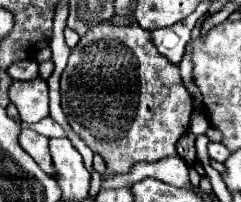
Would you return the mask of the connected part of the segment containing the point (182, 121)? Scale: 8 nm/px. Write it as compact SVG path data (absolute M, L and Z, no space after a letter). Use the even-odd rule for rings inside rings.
M101 22L97 24L95 28L91 28L81 40L79 44L71 50L71 56L69 56L69 62L67 62L67 68L63 70L61 74L61 108L67 116L67 122L71 124L71 128L81 136L81 140L95 152L99 154L103 160L105 160L105 166L107 166L107 172L105 174L127 174L133 164L137 162L157 162L161 158L167 158L167 156L177 156L177 150L175 150L175 144L177 140L189 130L189 118L191 118L191 112L193 112L193 98L189 96L189 92L185 90L183 82L181 82L181 76L179 76L179 66L171 64L167 58L163 58L157 48L153 46L151 42L151 32L139 28L139 24L133 24L133 26L115 26L115 24L109 24L109 22Z

